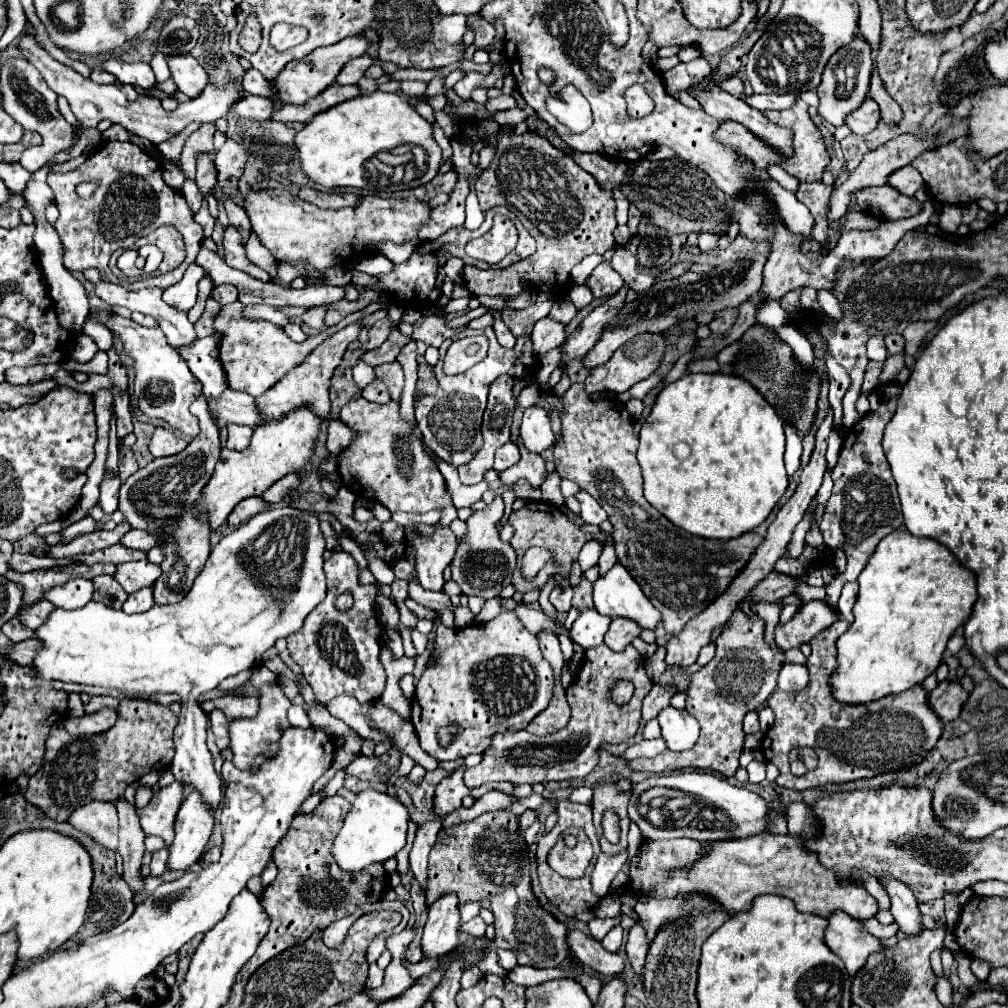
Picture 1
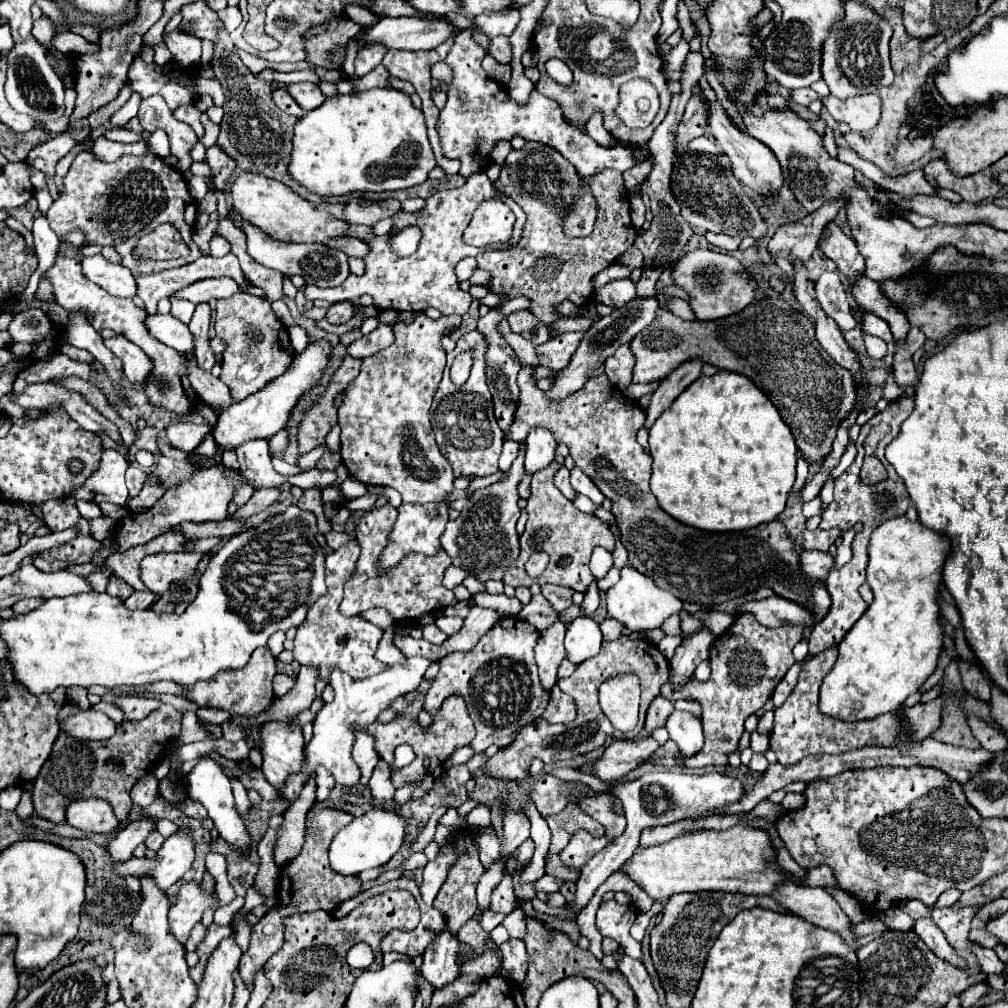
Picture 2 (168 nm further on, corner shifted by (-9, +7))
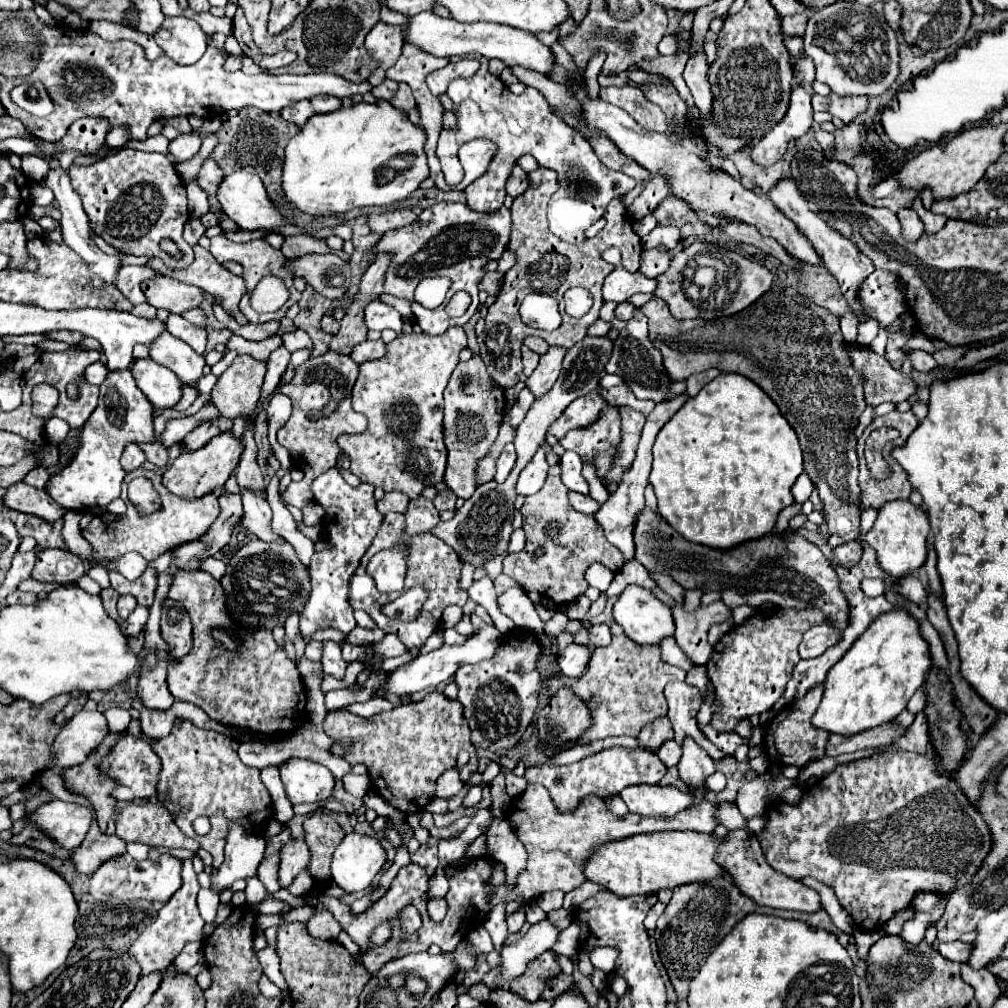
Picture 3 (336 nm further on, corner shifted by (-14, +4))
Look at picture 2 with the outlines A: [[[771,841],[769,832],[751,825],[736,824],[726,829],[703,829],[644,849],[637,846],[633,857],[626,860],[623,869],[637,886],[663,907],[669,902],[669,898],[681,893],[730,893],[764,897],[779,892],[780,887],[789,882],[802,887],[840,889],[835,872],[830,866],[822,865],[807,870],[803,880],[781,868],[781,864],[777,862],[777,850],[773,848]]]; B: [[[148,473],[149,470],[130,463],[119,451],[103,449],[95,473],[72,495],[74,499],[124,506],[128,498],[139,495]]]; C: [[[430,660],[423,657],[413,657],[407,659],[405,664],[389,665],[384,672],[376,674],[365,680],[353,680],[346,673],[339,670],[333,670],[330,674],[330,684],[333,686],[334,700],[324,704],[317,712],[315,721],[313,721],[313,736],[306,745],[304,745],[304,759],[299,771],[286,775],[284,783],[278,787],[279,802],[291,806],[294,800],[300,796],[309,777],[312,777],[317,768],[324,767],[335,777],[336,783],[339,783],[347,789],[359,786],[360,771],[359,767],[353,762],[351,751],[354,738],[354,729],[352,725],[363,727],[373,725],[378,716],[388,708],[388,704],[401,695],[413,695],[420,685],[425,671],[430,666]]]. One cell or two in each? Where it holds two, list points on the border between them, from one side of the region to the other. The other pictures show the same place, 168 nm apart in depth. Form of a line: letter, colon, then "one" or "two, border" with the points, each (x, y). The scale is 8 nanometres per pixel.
A: one
B: two, border (131, 463), (125, 472), (125, 485), (130, 496)
C: one

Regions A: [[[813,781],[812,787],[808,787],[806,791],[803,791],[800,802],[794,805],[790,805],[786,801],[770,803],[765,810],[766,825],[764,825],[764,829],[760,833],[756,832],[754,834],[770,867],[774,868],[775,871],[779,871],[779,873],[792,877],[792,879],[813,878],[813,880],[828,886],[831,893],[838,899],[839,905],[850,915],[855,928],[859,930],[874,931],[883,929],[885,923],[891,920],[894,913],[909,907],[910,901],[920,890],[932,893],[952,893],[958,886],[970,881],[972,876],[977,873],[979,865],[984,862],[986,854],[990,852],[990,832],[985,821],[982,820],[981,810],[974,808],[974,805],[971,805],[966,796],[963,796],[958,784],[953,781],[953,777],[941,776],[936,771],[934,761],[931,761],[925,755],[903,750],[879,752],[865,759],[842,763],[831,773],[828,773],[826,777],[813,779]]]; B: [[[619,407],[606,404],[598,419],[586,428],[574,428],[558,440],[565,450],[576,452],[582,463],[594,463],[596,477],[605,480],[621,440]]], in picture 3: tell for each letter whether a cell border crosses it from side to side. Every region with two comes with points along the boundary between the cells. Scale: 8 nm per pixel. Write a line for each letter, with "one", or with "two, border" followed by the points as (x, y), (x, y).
A: one
B: one

